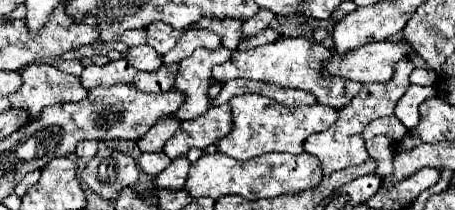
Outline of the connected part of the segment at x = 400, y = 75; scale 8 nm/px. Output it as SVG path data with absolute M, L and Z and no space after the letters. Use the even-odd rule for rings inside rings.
M401 59L395 65L395 73L387 83L367 83L363 87L363 95L359 95L359 99L355 99L355 103L351 103L351 107L343 107L343 111L339 111L339 119L337 119L335 125L331 125L327 131L315 133L315 135L311 135L307 139L307 143L304 144L304 150L321 161L323 175L331 175L331 173L335 173L339 169L357 167L357 165L363 165L365 161L369 161L369 153L365 149L365 139L363 139L363 129L373 119L379 119L383 115L393 113L395 103L409 89L409 75L411 75L413 69L415 69L413 61Z

